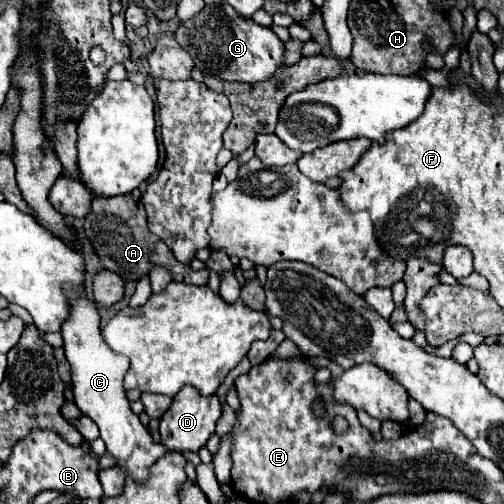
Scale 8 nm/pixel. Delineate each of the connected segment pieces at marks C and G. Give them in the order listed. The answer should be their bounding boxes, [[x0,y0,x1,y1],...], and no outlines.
[[62,290,168,482],[176,6,284,84]]

